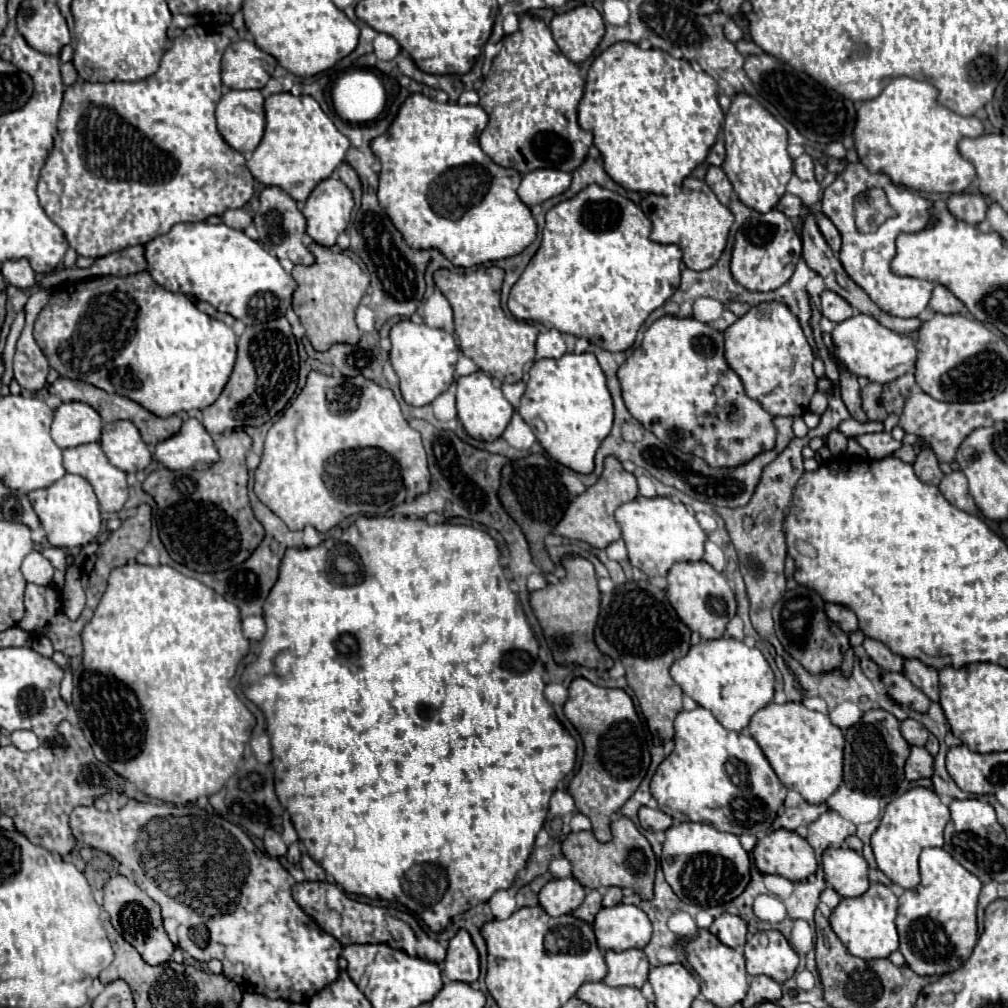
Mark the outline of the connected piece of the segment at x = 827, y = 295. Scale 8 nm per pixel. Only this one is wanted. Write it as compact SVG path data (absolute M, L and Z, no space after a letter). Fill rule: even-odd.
M825 290L821 294L821 312L825 318L829 318L835 324L839 324L839 322L843 322L855 314L853 308L849 306L849 302L831 290Z

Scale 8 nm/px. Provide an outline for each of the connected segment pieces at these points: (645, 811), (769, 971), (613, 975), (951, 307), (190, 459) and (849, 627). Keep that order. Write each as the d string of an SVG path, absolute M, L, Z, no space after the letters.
M643 806L643 808L639 810L639 824L641 824L643 830L653 830L653 832L657 832L657 830L667 830L667 828L671 828L671 826L673 826L673 818L667 816L665 812L661 812L661 810L651 810L651 808Z
M779 930L751 934L745 944L745 958L751 976L765 974L779 984L789 980L799 964L797 952Z
M631 948L625 952L613 952L609 950L605 954L605 962L607 962L607 976L605 976L605 984L609 986L635 986L641 988L647 982L647 974L649 974L649 960L645 956L643 950Z
M943 284L935 286L929 308L933 308L939 314L965 314L965 304Z
M189 418L175 436L157 444L155 458L169 470L207 470L219 460L219 454L205 426Z
M825 604L825 612L829 614L829 618L833 618L833 622L837 622L837 626L841 626L841 630L845 630L847 634L857 630L857 616L851 608L841 606L841 604Z

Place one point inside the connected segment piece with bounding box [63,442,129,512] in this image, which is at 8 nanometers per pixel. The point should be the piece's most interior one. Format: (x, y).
(109, 483)

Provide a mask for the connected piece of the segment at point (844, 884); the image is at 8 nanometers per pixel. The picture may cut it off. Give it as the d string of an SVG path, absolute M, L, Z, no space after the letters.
M829 848L823 852L827 884L841 898L857 898L869 890L869 864L851 848Z

